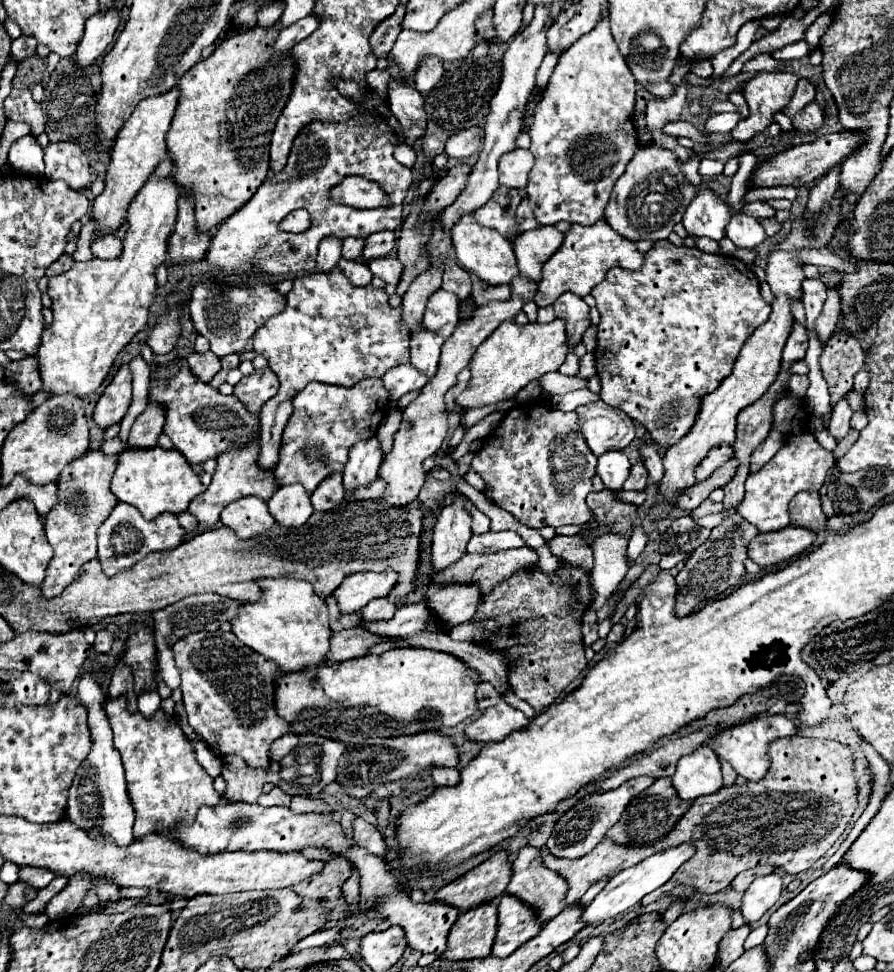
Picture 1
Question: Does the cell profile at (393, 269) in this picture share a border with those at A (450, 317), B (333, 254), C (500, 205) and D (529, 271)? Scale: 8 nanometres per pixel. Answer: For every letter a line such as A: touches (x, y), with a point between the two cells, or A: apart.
A: apart
B: apart
C: apart
D: apart

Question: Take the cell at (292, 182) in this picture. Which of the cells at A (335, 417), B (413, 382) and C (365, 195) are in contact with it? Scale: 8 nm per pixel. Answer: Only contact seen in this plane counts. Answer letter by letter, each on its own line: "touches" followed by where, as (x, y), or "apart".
A: apart
B: apart
C: touches (358, 206)

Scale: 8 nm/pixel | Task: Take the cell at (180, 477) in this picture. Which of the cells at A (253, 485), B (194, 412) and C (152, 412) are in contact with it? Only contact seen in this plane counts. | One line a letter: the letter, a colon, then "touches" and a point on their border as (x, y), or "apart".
A: touches (194, 498)
B: touches (183, 455)
C: touches (141, 448)

